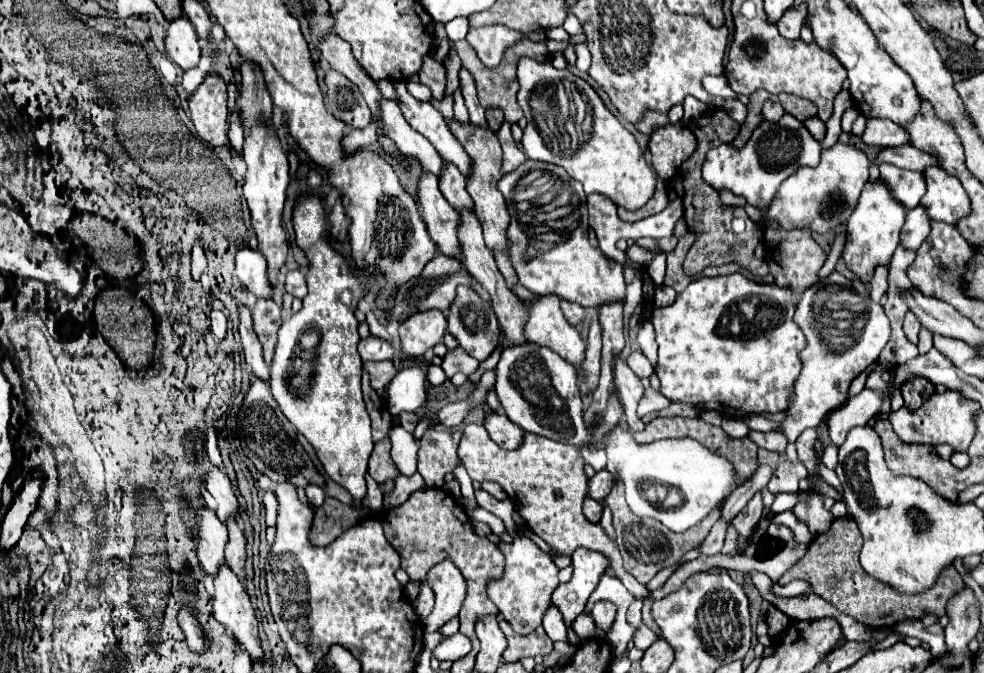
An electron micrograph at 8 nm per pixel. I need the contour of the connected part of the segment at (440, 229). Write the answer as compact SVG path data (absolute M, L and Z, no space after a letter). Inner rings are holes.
M422 173L418 185L418 199L422 209L422 219L428 227L432 241L440 245L440 253L462 259L462 249L458 241L460 215L444 199L444 195L438 189L438 179L432 173Z

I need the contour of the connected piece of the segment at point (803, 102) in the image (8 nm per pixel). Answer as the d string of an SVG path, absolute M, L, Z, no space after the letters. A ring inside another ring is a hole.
M788 93L779 94L778 99L784 107L785 112L790 113L799 121L804 122L804 120L817 114L817 107L810 100Z

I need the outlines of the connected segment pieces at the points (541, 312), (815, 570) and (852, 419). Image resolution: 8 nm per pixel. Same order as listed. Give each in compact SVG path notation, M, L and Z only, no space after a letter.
M556 295L538 297L530 303L530 317L524 333L528 341L554 349L562 359L582 371L584 339L576 327L568 325Z
M852 517L834 519L828 533L822 533L820 537L814 537L806 557L800 559L794 567L790 567L776 583L786 585L792 579L810 581L812 583L810 593L820 595L822 599L832 603L836 609L854 617L856 621L864 623L870 629L894 627L900 621L896 617L898 609L900 611L902 609L916 609L916 611L912 611L912 615L916 615L916 617L922 617L922 615L928 615L928 613L944 615L946 613L946 603L952 597L952 593L958 593L964 587L964 581L962 581L960 573L956 571L953 565L950 565L940 573L940 577L936 579L936 585L932 585L932 589L926 589L924 593L918 593L916 597L908 597L908 593L892 593L892 589L888 589L886 585L880 585L880 581L876 581L874 577L868 577L868 573L864 573L860 569L860 559L858 557L860 557L862 543L864 543L862 533L860 533L856 521L852 521Z
M862 389L858 395L850 397L846 405L832 411L828 417L828 433L834 445L842 445L846 439L846 433L852 427L866 425L880 409L882 405L882 393Z

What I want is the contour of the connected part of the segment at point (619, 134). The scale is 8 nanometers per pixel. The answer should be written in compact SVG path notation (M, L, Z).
M574 77L572 81L576 81L576 87L582 87L584 93L588 93L588 99L592 101L594 131L592 131L590 141L586 145L582 145L582 149L578 149L578 153L568 157L568 159L556 157L544 145L544 141L540 141L540 133L536 133L536 125L532 125L532 121L528 121L528 127L524 129L524 137L522 137L524 153L530 159L556 163L556 165L564 167L570 177L574 177L576 181L580 181L584 185L584 191L588 195L590 193L602 193L602 195L610 197L616 205L620 205L624 209L640 209L656 191L656 183L658 183L656 171L646 163L644 151L640 149L640 145L634 139L634 135L604 107L604 103L598 97L598 93L582 79Z

